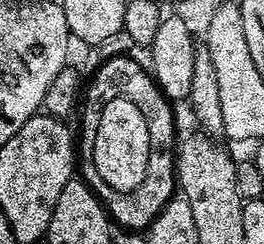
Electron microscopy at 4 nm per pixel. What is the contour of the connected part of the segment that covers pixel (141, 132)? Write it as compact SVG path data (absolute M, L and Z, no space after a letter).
M117 98L108 100L100 112L100 124L96 127L95 147L91 149L92 160L96 172L100 172L101 179L117 190L135 190L146 179L148 172L148 124L144 116L140 116L140 108L132 104L132 100Z

